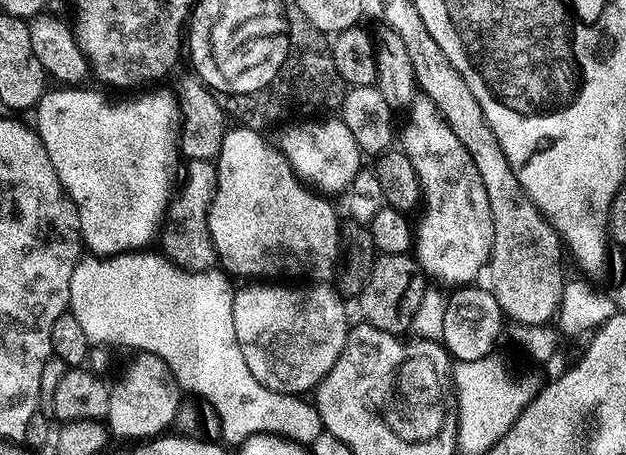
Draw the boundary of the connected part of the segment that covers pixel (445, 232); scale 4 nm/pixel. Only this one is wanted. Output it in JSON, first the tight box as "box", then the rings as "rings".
{"box":[406,98,494,286],"rings":[[[420,98],[413,103],[410,109],[412,115],[412,126],[408,130],[408,145],[406,151],[410,162],[414,162],[414,170],[420,178],[420,186],[422,189],[422,198],[428,204],[428,210],[424,217],[421,218],[420,224],[418,220],[418,227],[414,232],[414,255],[420,262],[421,268],[429,277],[437,276],[440,280],[445,280],[451,286],[465,286],[471,285],[476,279],[478,270],[482,270],[482,266],[487,264],[492,258],[492,243],[494,242],[494,218],[490,214],[490,198],[486,198],[486,186],[482,186],[482,177],[478,175],[478,166],[474,166],[474,158],[470,158],[470,154],[466,154],[466,146],[462,146],[462,142],[458,142],[458,138],[454,134],[454,130],[450,130],[450,126],[446,121],[440,117],[440,111],[432,105],[429,100]]]}

